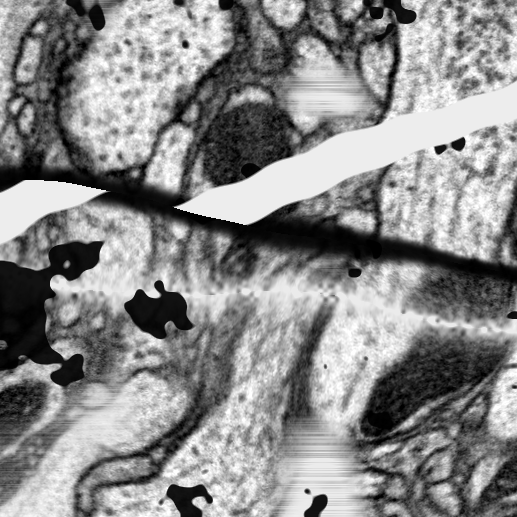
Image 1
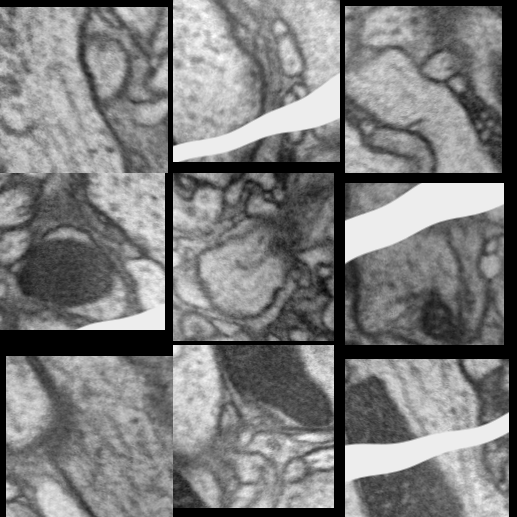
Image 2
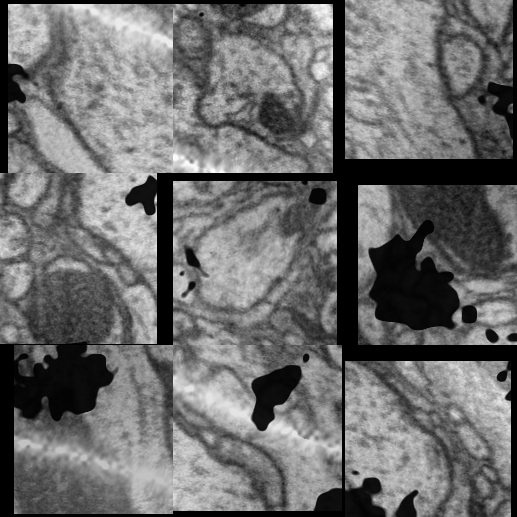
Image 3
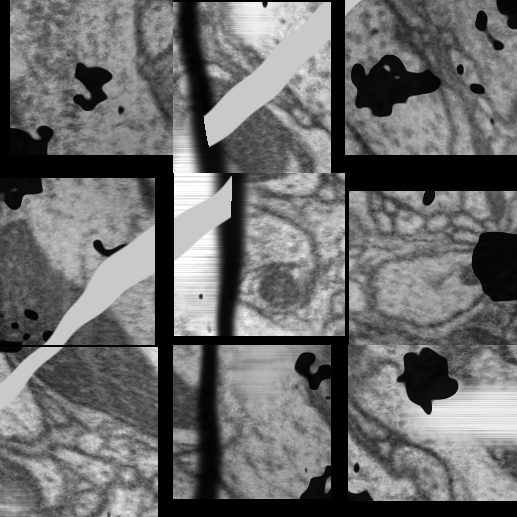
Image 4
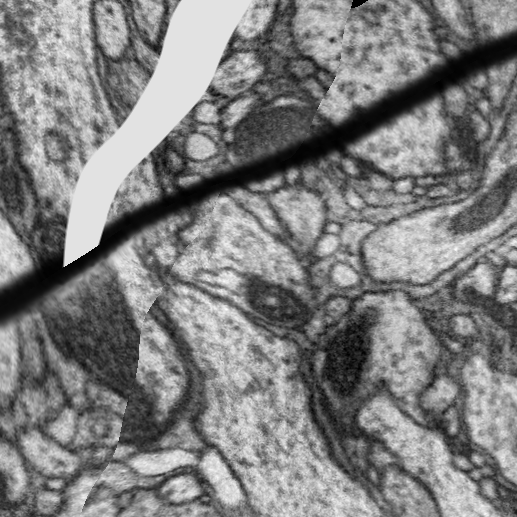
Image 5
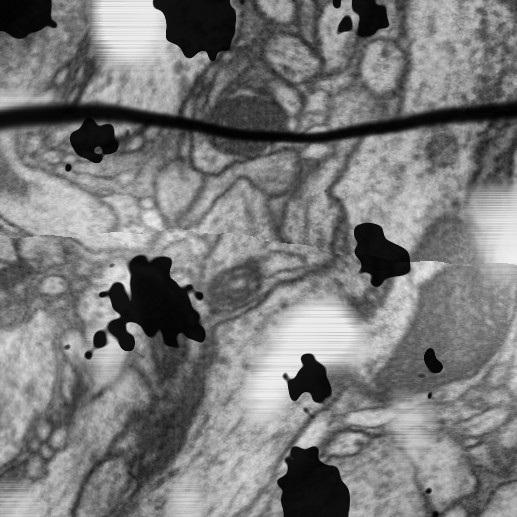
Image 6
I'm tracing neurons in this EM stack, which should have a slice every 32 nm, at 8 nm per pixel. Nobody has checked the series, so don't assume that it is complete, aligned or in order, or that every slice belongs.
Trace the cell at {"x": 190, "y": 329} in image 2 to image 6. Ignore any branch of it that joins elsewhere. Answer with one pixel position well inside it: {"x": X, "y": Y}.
{"x": 182, "y": 279}

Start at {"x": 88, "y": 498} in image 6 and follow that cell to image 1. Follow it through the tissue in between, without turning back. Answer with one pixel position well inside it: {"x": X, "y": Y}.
{"x": 123, "y": 470}

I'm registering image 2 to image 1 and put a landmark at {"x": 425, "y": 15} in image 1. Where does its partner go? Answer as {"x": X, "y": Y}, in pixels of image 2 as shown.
{"x": 48, "y": 13}

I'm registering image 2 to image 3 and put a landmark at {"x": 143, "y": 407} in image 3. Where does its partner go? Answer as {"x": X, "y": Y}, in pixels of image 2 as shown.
{"x": 456, "y": 414}

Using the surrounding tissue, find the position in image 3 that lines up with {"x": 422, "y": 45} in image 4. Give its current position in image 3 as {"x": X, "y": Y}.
{"x": 431, "y": 423}

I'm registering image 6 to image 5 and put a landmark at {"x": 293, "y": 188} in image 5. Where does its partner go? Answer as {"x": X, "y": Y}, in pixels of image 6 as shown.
{"x": 184, "y": 169}

